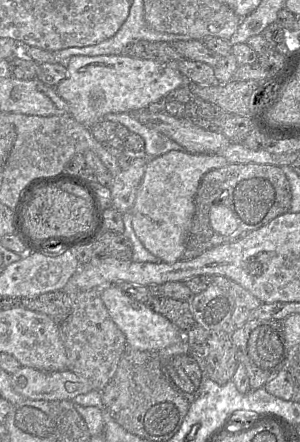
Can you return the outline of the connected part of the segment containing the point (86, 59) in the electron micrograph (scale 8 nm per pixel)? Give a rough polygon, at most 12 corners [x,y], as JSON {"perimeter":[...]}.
{"perimeter":[[75,55],[56,87],[90,128],[187,84],[174,64]]}

